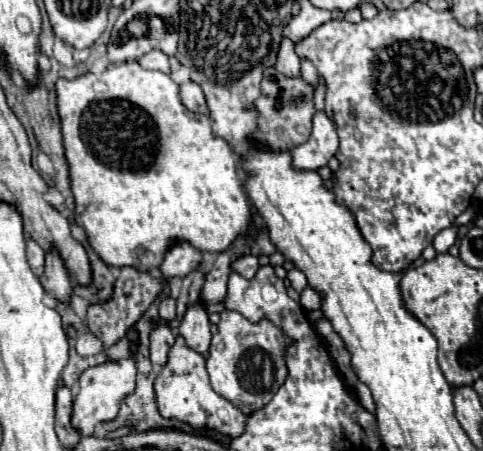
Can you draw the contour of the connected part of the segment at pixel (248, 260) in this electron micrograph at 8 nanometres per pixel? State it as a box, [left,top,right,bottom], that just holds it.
[232,252,260,278]

